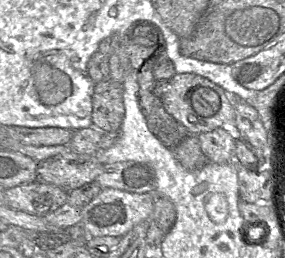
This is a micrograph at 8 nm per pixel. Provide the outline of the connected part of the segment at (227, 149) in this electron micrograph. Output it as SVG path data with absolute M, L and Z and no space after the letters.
M223 128L197 135L201 150L208 162L226 164L233 161L236 141Z

